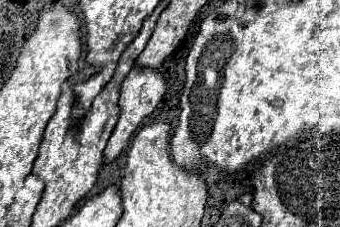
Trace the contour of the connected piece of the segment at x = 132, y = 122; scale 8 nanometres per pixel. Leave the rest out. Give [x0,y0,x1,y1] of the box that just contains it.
[105,67,165,161]

